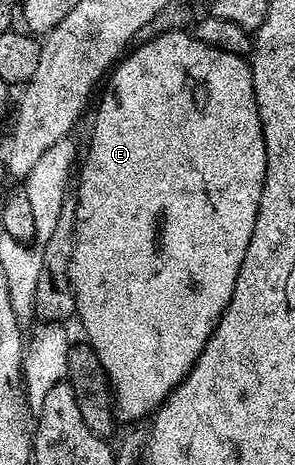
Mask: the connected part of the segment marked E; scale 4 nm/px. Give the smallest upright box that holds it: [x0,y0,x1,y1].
[67,28,267,423]

